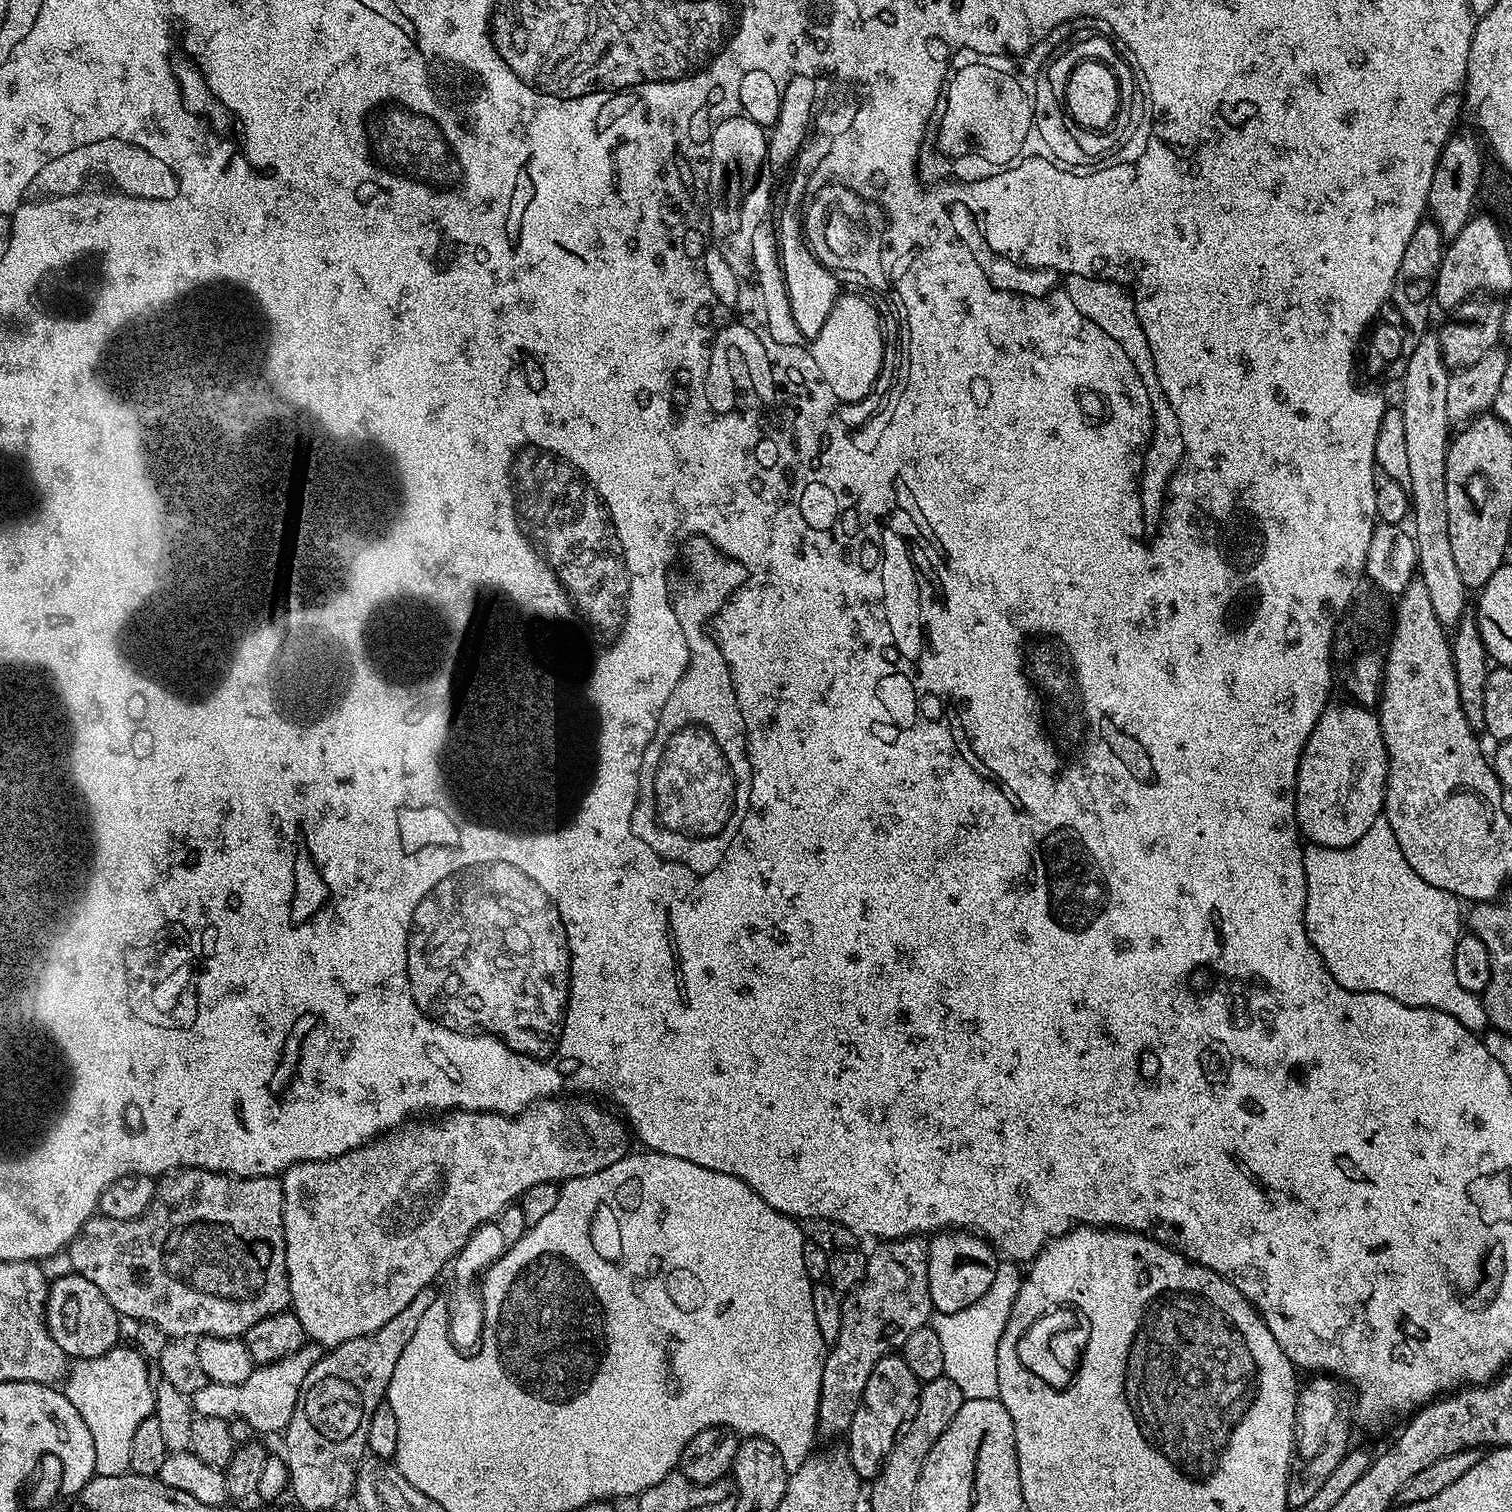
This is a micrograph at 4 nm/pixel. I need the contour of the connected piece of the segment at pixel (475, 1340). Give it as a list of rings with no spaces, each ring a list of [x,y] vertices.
[[[496,1222],[483,1224],[470,1236],[466,1246],[453,1260],[450,1266],[452,1284],[446,1297],[448,1306],[448,1336],[455,1348],[457,1359],[478,1359],[484,1344],[484,1303],[478,1289],[479,1278],[493,1267],[507,1252],[502,1233]]]

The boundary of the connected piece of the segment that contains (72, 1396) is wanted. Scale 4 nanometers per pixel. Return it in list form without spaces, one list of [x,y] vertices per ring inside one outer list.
[[[117,1346],[89,1360],[77,1360],[68,1369],[66,1395],[82,1414],[82,1422],[94,1438],[97,1476],[123,1476],[130,1469],[130,1442],[146,1417],[154,1412],[154,1384],[148,1381],[148,1368],[135,1347]]]

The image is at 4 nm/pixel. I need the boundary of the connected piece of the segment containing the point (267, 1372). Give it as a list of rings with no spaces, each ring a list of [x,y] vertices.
[[[308,1342],[299,1351],[282,1360],[253,1367],[250,1378],[246,1378],[246,1382],[234,1386],[222,1386],[210,1382],[190,1397],[193,1413],[200,1418],[209,1416],[229,1422],[245,1420],[256,1432],[283,1433],[284,1427],[288,1425],[294,1414],[294,1406],[302,1390],[302,1382],[306,1382],[306,1374],[310,1374],[312,1367],[320,1361],[321,1355],[321,1349]]]

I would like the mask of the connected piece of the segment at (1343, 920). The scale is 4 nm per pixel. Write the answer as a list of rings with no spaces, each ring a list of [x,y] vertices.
[[[1379,819],[1362,834],[1358,842],[1354,842],[1349,848],[1323,848],[1321,844],[1309,843],[1304,850],[1304,873],[1306,874],[1306,906],[1304,907],[1304,925],[1306,934],[1318,950],[1326,970],[1342,985],[1351,992],[1373,992],[1374,994],[1386,994],[1398,1002],[1402,1002],[1411,1008],[1433,1008],[1439,1012],[1450,1014],[1462,1022],[1471,1032],[1483,1033],[1489,1027],[1488,1015],[1484,1009],[1484,1001],[1479,995],[1462,990],[1458,978],[1454,975],[1454,946],[1459,942],[1462,935],[1462,912],[1460,907],[1462,901],[1459,896],[1450,894],[1446,890],[1438,890],[1438,886],[1430,886],[1418,874],[1414,874],[1410,862],[1406,862],[1406,854],[1402,854],[1402,846],[1398,846],[1398,838],[1394,838],[1394,830],[1390,830],[1390,822],[1386,819]]]

